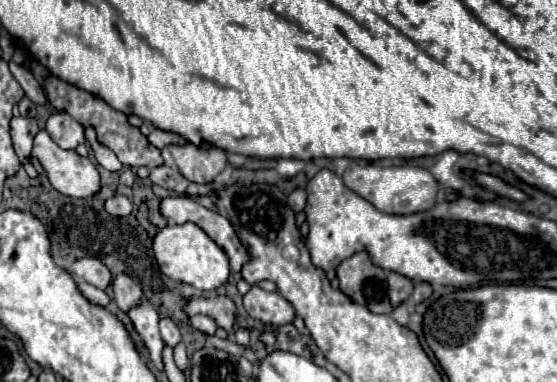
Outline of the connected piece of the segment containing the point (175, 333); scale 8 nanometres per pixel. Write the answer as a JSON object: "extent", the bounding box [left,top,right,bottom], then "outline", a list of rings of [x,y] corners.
{"extent":[159,318,181,346],"outline":[[[161,318],[161,320],[159,320],[159,330],[161,330],[161,338],[163,338],[165,344],[175,346],[175,344],[181,342],[179,328],[177,328],[177,324],[175,324],[171,318]]]}

